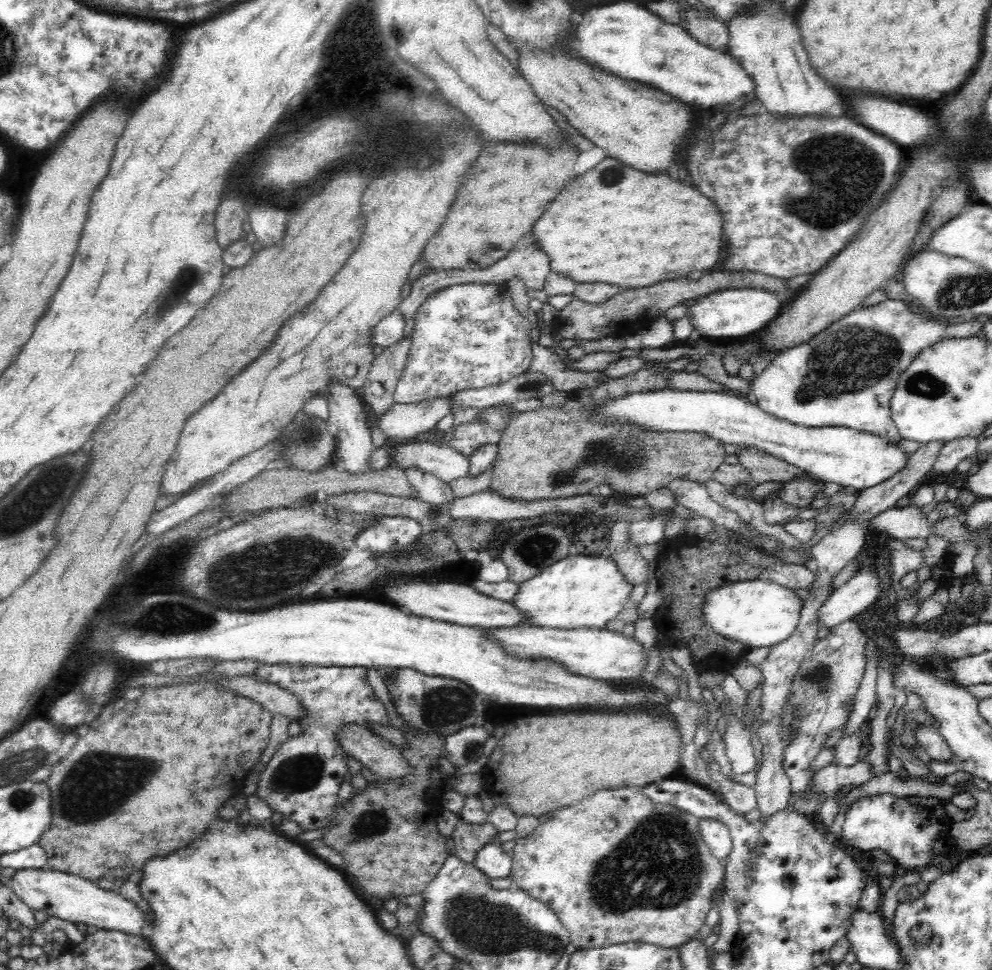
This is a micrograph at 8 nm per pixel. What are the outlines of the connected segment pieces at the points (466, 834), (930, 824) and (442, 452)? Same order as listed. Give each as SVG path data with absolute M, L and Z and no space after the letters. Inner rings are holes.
M488 820L487 823L481 825L472 825L460 822L451 834L455 853L460 860L472 864L474 862L474 854L482 848L482 844L495 842L494 835L499 830Z
M965 790L952 794L950 798L894 796L893 794L870 794L854 800L844 815L841 843L848 848L871 851L874 848L884 850L895 866L909 871L918 871L934 864L938 856L933 850L939 838L945 838L951 827L951 819L946 815L946 805L950 803L967 810L976 801Z
M410 441L394 445L392 452L392 465L404 471L417 466L444 483L471 476L470 456L460 454L448 444Z

